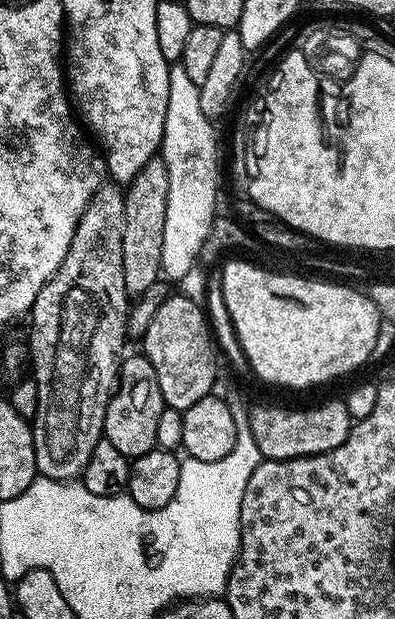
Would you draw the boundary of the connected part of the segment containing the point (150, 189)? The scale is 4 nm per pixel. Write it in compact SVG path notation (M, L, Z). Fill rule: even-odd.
M154 157L135 173L135 177L124 188L123 205L123 285L130 297L143 293L147 285L155 285L162 278L163 221L167 221L167 165L161 157Z

